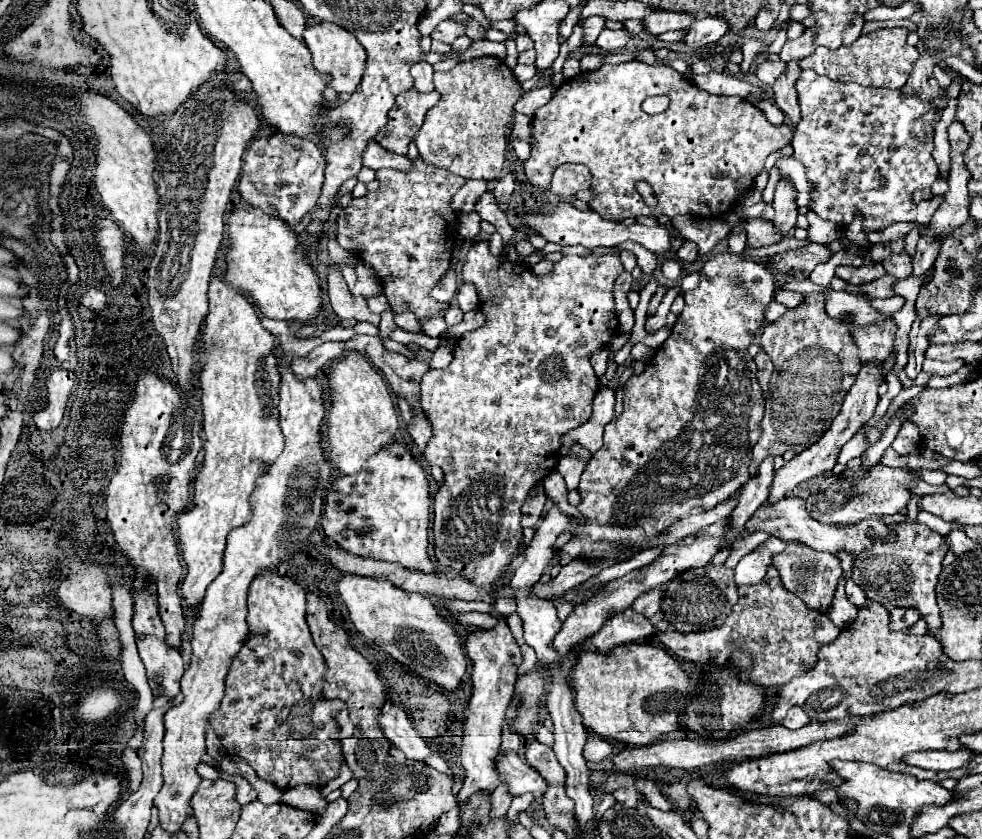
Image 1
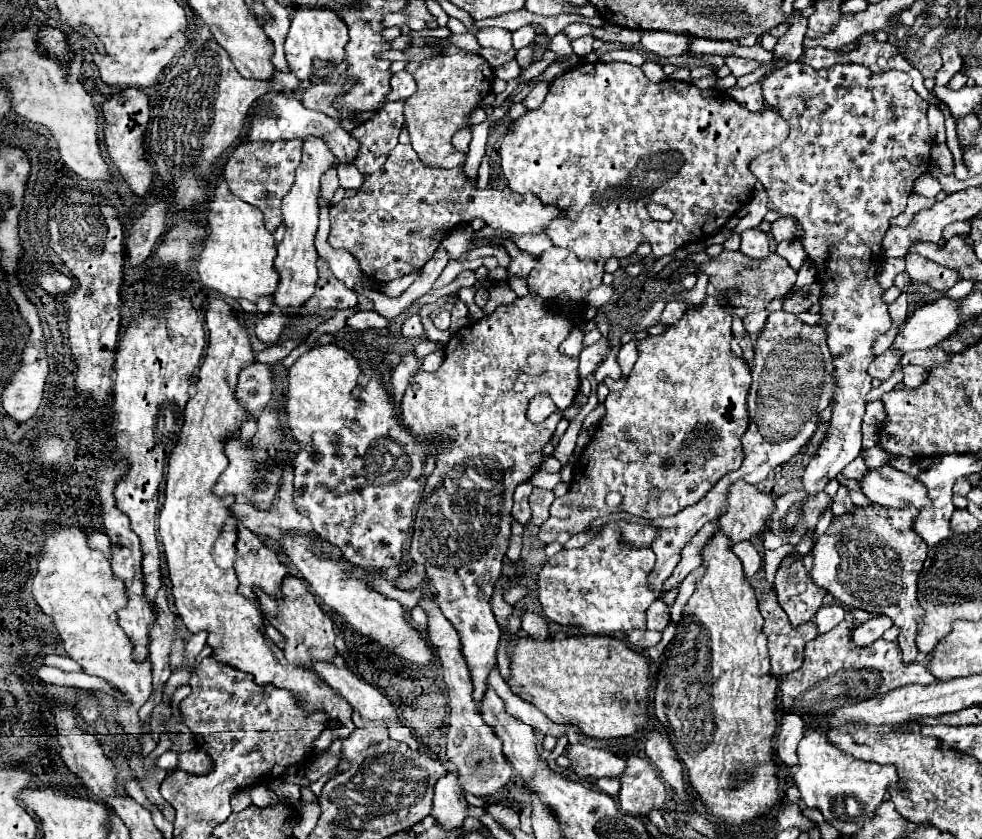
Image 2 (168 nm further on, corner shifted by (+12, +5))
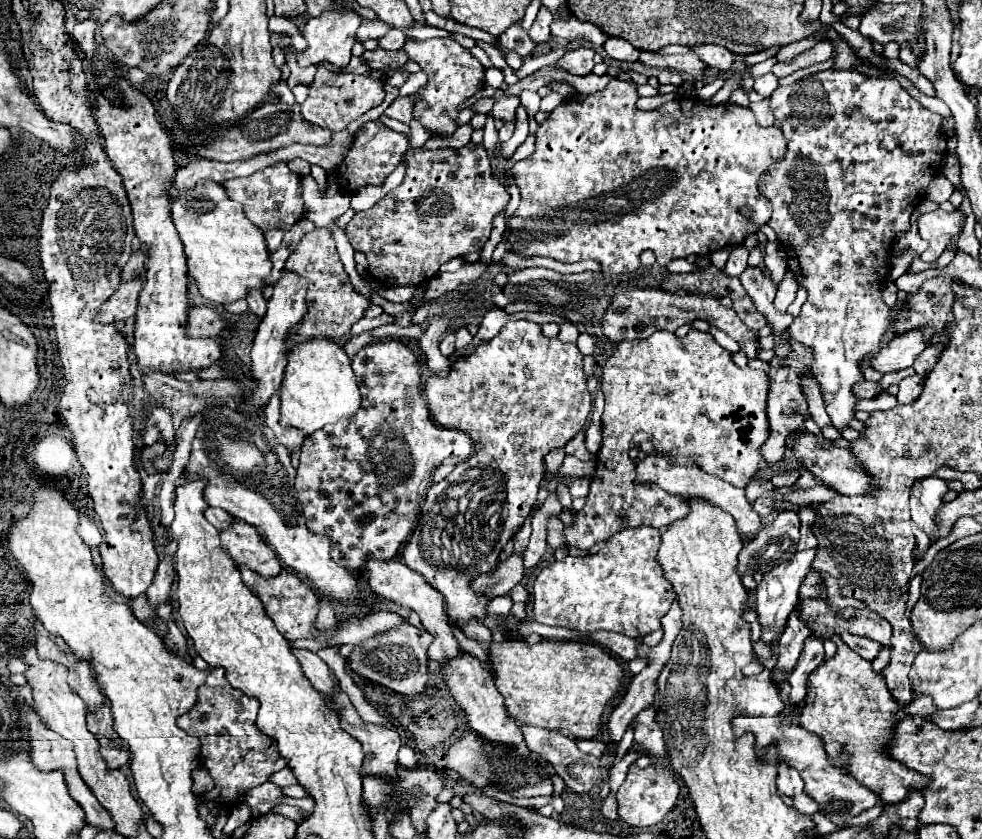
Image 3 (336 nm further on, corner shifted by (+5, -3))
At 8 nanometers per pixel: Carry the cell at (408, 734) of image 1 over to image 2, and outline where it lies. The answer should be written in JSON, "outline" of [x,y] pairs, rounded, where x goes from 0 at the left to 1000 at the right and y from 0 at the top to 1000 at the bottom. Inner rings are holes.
{"outline":[[[323,788],[319,793],[321,793],[321,800],[331,809],[331,814],[339,819],[368,855],[378,859],[384,857],[384,859],[406,862],[402,843],[384,819],[372,814],[359,800],[345,797],[339,790]]]}

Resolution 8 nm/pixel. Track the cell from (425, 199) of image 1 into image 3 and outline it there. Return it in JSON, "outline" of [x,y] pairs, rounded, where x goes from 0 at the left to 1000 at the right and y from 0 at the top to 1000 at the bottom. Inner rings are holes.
{"outline":[[[475,173],[475,175],[468,175],[468,178],[444,178],[444,180],[436,180],[436,178],[420,178],[415,180],[413,185],[413,211],[409,216],[409,221],[405,225],[401,225],[399,230],[395,230],[393,235],[389,235],[379,249],[375,251],[369,251],[369,254],[363,254],[358,259],[358,263],[352,268],[352,282],[354,287],[358,290],[358,294],[363,299],[369,299],[377,313],[375,318],[375,325],[377,330],[387,337],[389,342],[409,342],[409,340],[430,340],[430,337],[436,337],[448,321],[450,313],[462,309],[462,306],[473,306],[477,302],[483,302],[483,299],[489,299],[493,294],[493,290],[497,287],[499,282],[499,273],[501,273],[501,261],[505,259],[505,254],[509,254],[519,240],[519,230],[515,228],[515,223],[501,209],[501,199],[499,199],[499,190],[495,185],[495,178],[491,173]]]}

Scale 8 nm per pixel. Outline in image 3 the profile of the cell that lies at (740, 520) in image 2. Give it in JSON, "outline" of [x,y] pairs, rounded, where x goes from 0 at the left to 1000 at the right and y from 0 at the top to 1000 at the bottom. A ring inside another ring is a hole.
{"outline":[[[656,545],[650,554],[648,554],[648,571],[646,576],[668,576],[670,580],[674,580],[680,588],[686,590],[695,590],[695,592],[717,592],[719,597],[725,597],[729,604],[733,604],[735,609],[743,611],[754,631],[756,638],[770,638],[776,631],[776,619],[774,614],[766,607],[766,602],[760,597],[758,592],[758,583],[752,583],[727,566],[719,566],[709,552],[705,552],[705,547],[701,545]]]}

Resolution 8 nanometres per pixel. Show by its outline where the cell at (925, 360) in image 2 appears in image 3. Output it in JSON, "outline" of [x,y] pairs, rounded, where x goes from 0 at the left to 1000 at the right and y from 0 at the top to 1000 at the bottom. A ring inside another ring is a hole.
{"outline":[[[929,437],[919,440],[919,442],[914,442],[914,445],[902,445],[902,447],[894,454],[894,461],[896,461],[896,466],[902,466],[906,459],[916,456],[916,454],[919,454],[921,449],[925,449],[925,447],[931,447],[931,440],[929,440]]]}

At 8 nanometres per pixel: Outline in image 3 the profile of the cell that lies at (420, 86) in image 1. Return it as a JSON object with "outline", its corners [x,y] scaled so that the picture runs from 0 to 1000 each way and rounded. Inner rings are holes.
{"outline":[[[409,116],[409,118],[403,118],[393,132],[391,132],[393,139],[397,142],[405,142],[409,147],[418,147],[420,144],[420,123],[415,116]]]}

